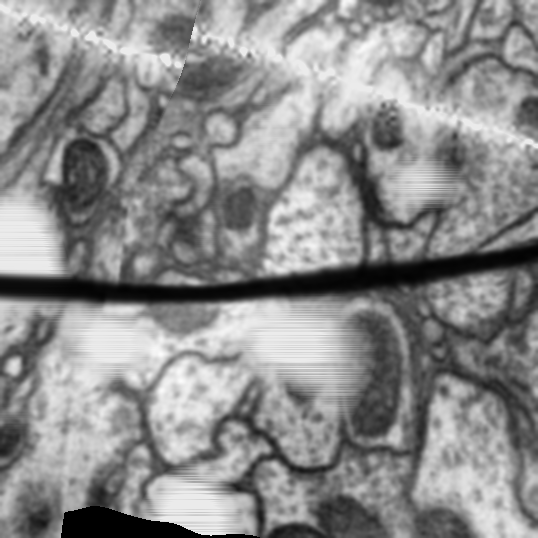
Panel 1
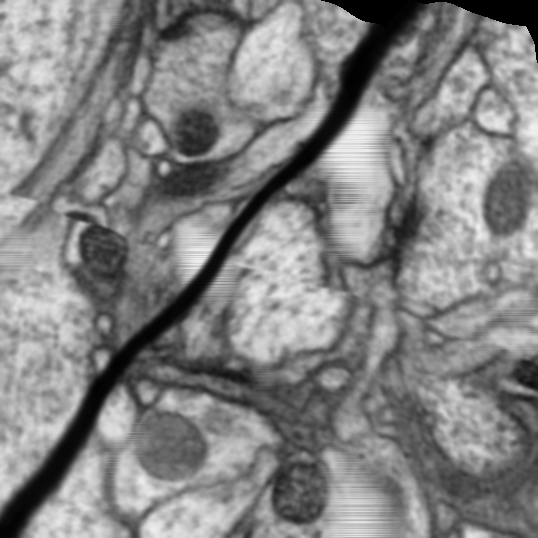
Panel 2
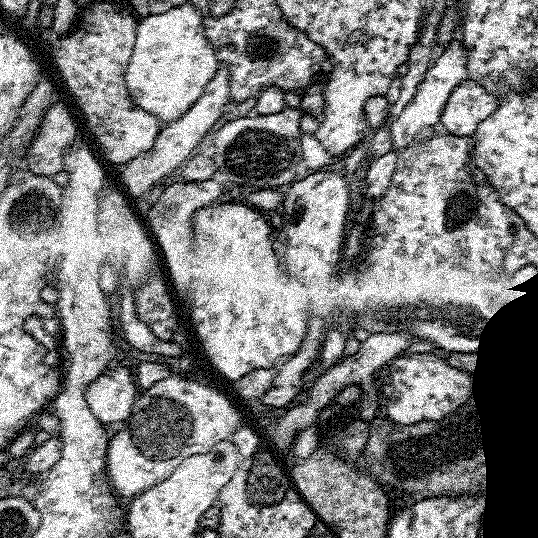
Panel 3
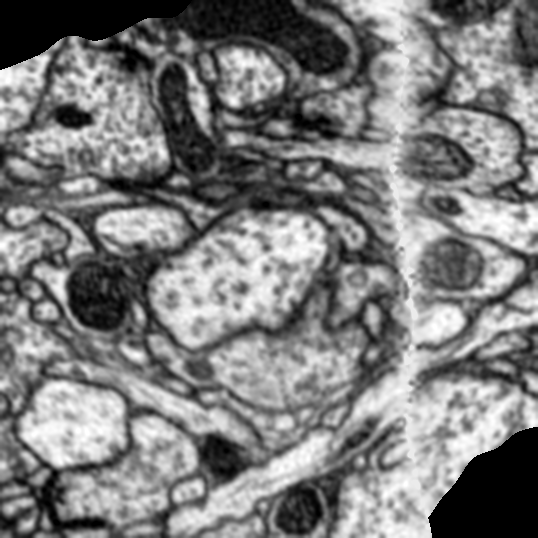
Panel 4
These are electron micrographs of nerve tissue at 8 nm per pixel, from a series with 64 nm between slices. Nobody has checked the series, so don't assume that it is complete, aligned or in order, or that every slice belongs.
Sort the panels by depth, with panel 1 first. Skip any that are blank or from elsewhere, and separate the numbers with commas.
1, 2, 3, 4

